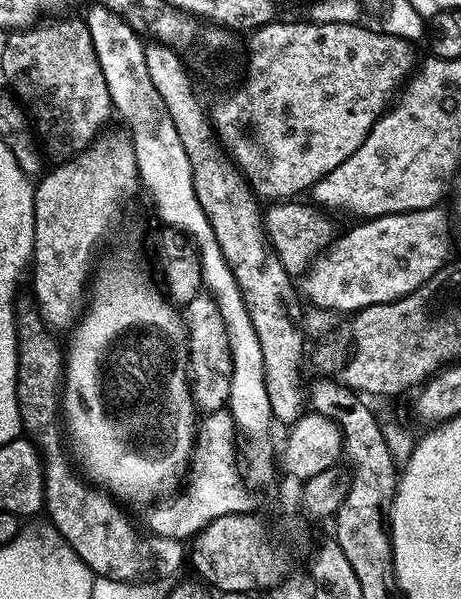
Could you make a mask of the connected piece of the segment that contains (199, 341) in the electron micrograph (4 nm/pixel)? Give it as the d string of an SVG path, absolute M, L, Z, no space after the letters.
M202 292L184 303L185 330L189 333L189 376L193 401L202 411L222 409L228 403L233 375L233 357L223 324L221 309L208 293Z

